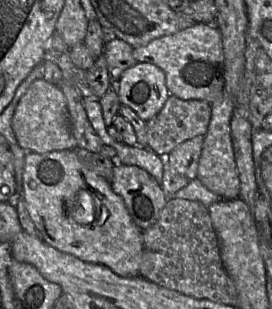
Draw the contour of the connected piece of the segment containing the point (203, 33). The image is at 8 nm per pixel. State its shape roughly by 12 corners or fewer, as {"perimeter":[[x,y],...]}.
{"perimeter":[[215,22],[133,49],[170,94],[211,104],[225,93]]}

